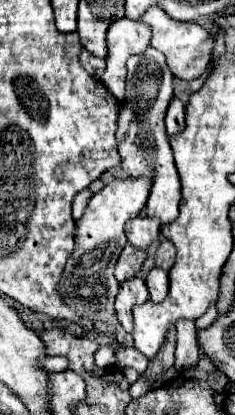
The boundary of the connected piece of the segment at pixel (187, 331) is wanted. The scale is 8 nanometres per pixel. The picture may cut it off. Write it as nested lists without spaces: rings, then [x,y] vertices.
[[[177,321],[175,323],[177,329],[177,349],[175,349],[175,367],[177,371],[189,369],[197,363],[199,357],[199,349],[197,349],[197,331],[195,331],[195,323],[193,321]]]

